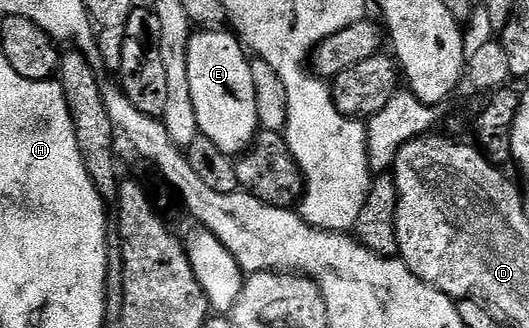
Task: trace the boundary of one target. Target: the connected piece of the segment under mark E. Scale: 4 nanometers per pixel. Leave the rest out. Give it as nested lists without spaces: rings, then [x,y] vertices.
[[[199,28],[187,45],[189,92],[197,108],[197,124],[202,137],[213,140],[221,152],[232,156],[244,153],[260,131],[257,95],[250,71],[252,59],[244,43],[230,29]]]

